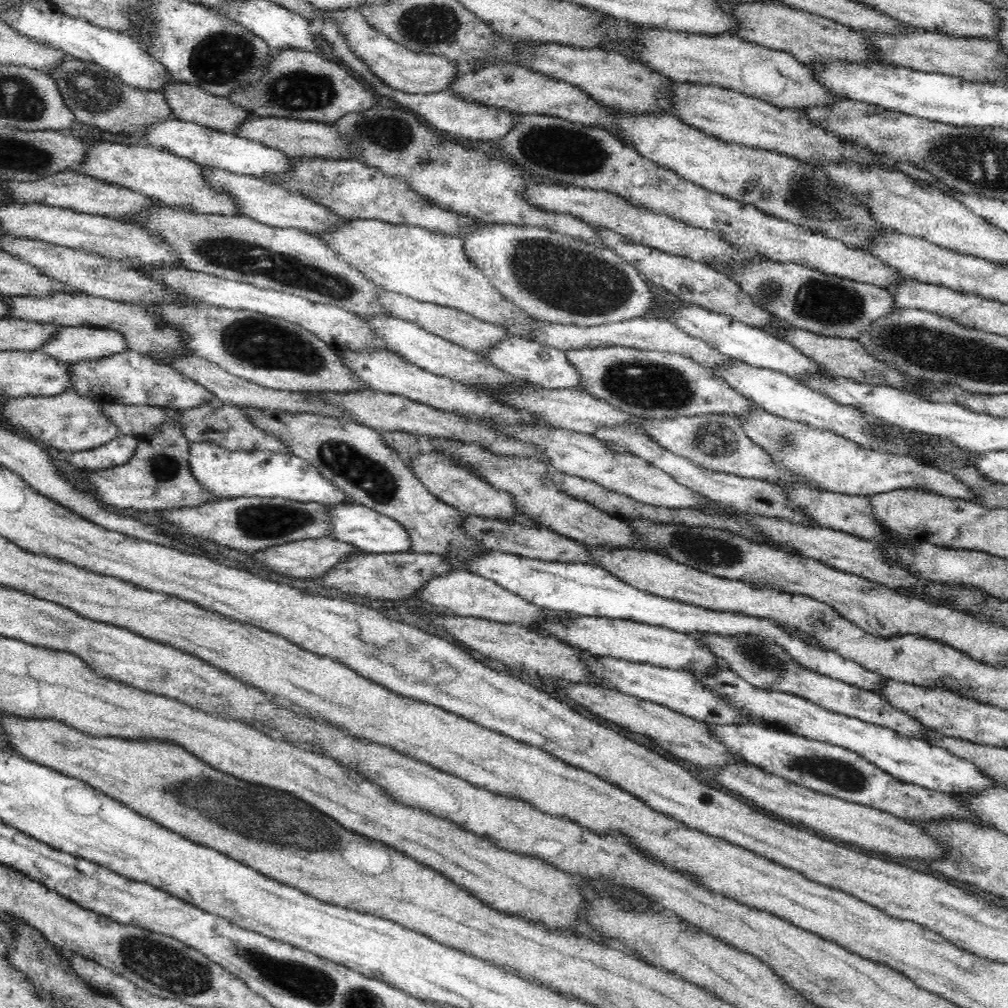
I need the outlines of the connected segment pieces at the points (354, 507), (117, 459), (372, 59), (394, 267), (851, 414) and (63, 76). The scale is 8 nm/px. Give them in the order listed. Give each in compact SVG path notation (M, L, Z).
M357 502L328 506L328 523L332 529L330 537L352 544L358 551L380 554L380 552L410 552L412 548L408 533L400 523Z
M118 434L114 440L102 446L71 454L60 451L55 457L79 469L110 470L126 464L134 456L138 438L135 435Z
M316 7L314 18L308 20L310 27L314 22L332 23L338 27L338 32L344 37L350 53L367 66L368 71L382 81L384 85L400 92L413 94L430 94L440 91L446 91L448 84L454 80L458 74L457 68L446 61L444 57L433 55L420 55L414 52L406 51L402 45L390 40L389 37L378 30L372 29L362 14L353 9L346 10L324 10Z
M343 219L335 227L332 225L319 233L316 231L313 235L333 252L335 258L361 272L370 282L381 286L383 290L398 292L423 302L452 307L496 326L506 323L510 327L509 334L522 337L525 337L523 334L527 333L531 320L536 319L502 297L490 284L488 277L467 261L459 236L419 226L390 224L376 219Z
M734 359L733 361L726 361L725 363L720 363L719 365L714 365L712 368L707 368L707 369L714 376L717 376L718 378L721 378L724 382L726 382L726 384L728 386L730 386L730 388L733 388L738 394L741 394L746 400L750 400L756 407L762 407L764 410L767 410L768 412L771 412L772 414L775 414L775 415L790 419L790 420L798 420L798 421L806 422L806 423L810 424L811 427L814 427L814 428L828 429L828 430L831 430L831 431L834 431L834 432L842 435L843 437L846 437L847 439L850 439L850 440L862 445L862 447L866 447L866 448L870 448L870 449L882 449L882 451L888 451L890 453L902 453L902 455L909 455L909 442L911 441L911 438L910 438L910 440L899 440L899 438L896 438L896 440L892 440L892 442L885 442L885 440L875 440L875 438L873 438L873 436L871 436L871 434L869 434L869 432L878 423L884 423L884 425L888 425L888 424L885 424L885 422L883 422L883 420L880 420L879 418L875 418L875 416L868 416L867 414L864 414L863 412L858 412L857 410L854 410L853 408L850 408L849 406L842 406L841 404L836 404L836 402L834 402L833 400L830 400L829 398L826 398L825 396L822 396L821 394L818 394L817 392L812 392L811 390L809 390L809 388L806 388L805 386L802 386L801 384L798 384L798 382L796 382L792 377L788 376L786 373L784 373L782 371L775 371L775 370L772 370L772 369L767 369L767 368L762 368L762 367L755 367L755 366L752 366L752 365L748 364L747 362L739 361L739 360L736 360L736 359Z
M75 57L64 58L48 74L54 79L64 104L80 122L99 126L110 132L137 135L148 123L158 118L171 119L171 110L162 95L152 90L130 87L118 75L108 72L102 66Z

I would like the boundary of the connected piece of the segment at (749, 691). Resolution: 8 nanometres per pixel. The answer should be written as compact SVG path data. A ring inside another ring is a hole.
M726 665L714 672L692 671L693 679L704 688L717 692L725 700L728 708L746 723L764 725L780 731L796 734L808 740L826 742L832 746L846 748L869 760L883 772L898 781L918 784L927 789L951 793L954 791L979 791L996 785L996 782L978 773L973 764L960 760L957 756L930 745L924 739L902 735L892 729L866 722L854 716L846 716L826 709L812 700L791 692L777 691L754 686Z

